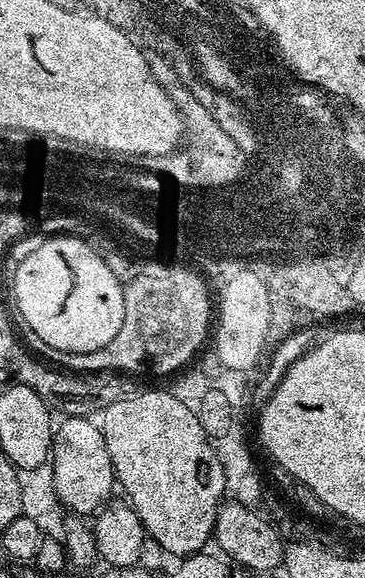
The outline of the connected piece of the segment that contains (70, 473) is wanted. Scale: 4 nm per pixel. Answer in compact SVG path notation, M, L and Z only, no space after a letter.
M67 416L62 419L63 423L56 425L51 439L51 457L49 469L55 498L62 506L72 510L80 516L98 515L104 506L108 505L112 497L111 489L116 489L115 469L109 460L109 448L105 448L105 436L103 435L100 423L87 416Z

